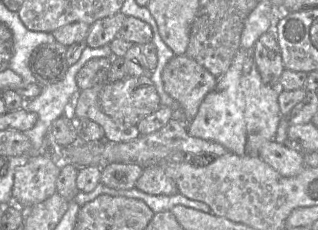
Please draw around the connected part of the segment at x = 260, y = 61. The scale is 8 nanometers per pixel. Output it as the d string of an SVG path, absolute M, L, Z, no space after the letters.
M273 31L265 32L255 43L253 58L262 81L278 88L278 82L285 70L281 51Z

